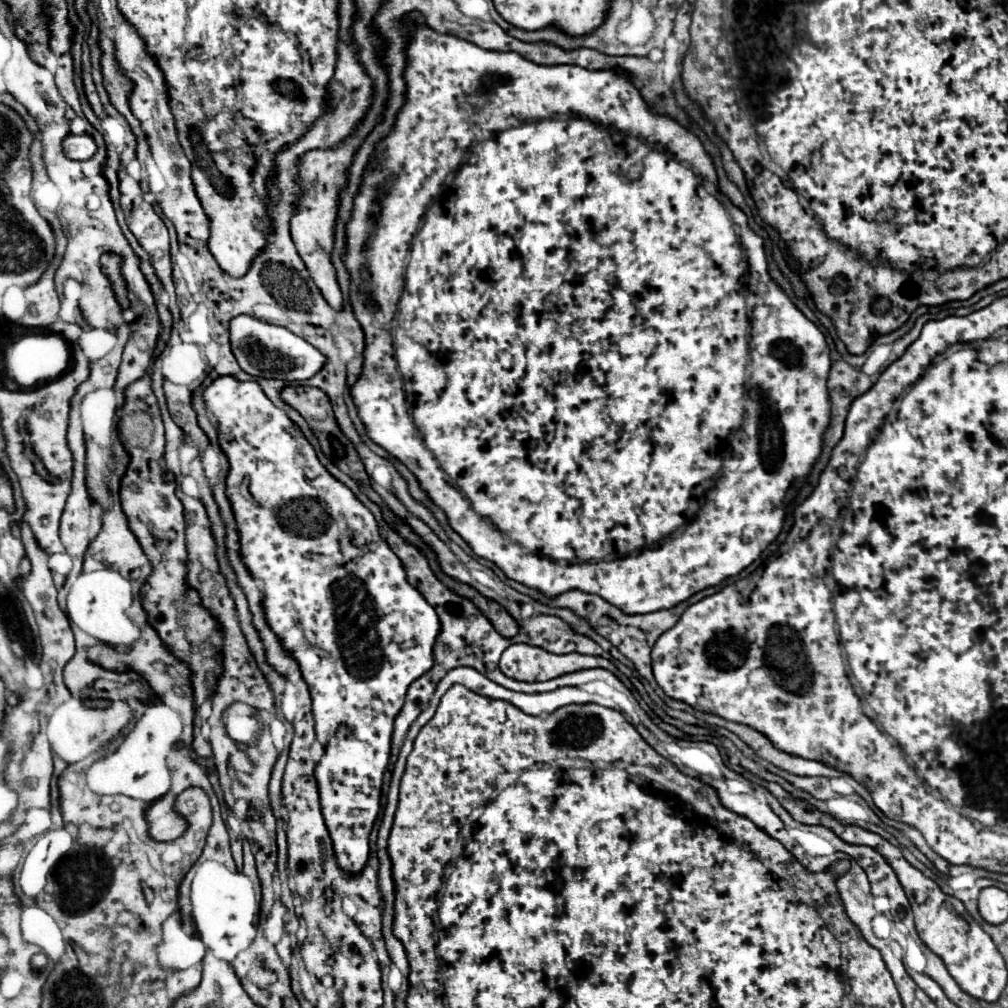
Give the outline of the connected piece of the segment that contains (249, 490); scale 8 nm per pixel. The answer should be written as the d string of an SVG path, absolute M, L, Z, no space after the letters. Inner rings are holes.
M218 377L206 391L204 391L204 399L208 409L218 415L220 419L220 427L218 427L218 437L220 437L220 447L226 453L228 461L230 461L230 473L226 479L226 495L232 503L234 509L234 517L238 523L238 531L240 531L240 545L242 545L242 555L244 555L244 563L250 569L252 577L262 579L264 581L264 607L266 607L266 619L268 625L272 627L272 631L280 637L282 647L286 651L290 651L296 661L300 663L300 671L302 677L306 679L308 687L310 687L310 695L312 695L312 713L316 719L316 737L324 747L324 759L318 761L314 777L318 781L318 791L320 791L320 805L322 805L322 815L328 827L328 833L332 837L332 845L334 845L334 855L336 855L336 865L350 873L350 875L358 875L364 871L366 861L368 861L368 837L372 831L372 825L376 821L376 815L380 811L380 791L382 791L382 777L388 765L388 757L390 757L390 737L392 737L392 727L394 727L394 719L400 713L402 705L404 705L404 695L410 687L410 683L414 683L418 677L422 677L424 673L428 673L434 665L434 643L440 635L440 619L434 611L434 607L420 595L420 591L416 587L412 587L408 583L404 565L400 563L398 555L390 549L390 545L386 543L386 539L378 533L378 523L372 515L372 511L368 507L364 507L356 495L350 491L350 487L346 487L344 483L340 483L336 477L332 477L326 467L318 461L314 447L308 443L308 439L304 437L304 433L300 431L300 427L296 423L290 421L290 417L278 409L262 391L262 387L256 381L238 381L234 377ZM338 527L354 527L354 545L360 547L370 547L368 543L376 543L376 547L372 545L370 551L364 551L360 557L356 559L344 559L342 555L342 545L340 545L340 533Z

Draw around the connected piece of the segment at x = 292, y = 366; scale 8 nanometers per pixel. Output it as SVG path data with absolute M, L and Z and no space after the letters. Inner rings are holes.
M238 315L230 321L230 343L240 367L254 377L272 377L286 383L306 381L312 379L326 365L326 357L302 337L290 333L284 327L268 325L250 315Z

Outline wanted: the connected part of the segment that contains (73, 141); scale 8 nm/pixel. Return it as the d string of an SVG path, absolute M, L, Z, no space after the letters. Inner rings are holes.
M70 135L62 145L70 159L90 159L96 155L96 143L90 135Z

